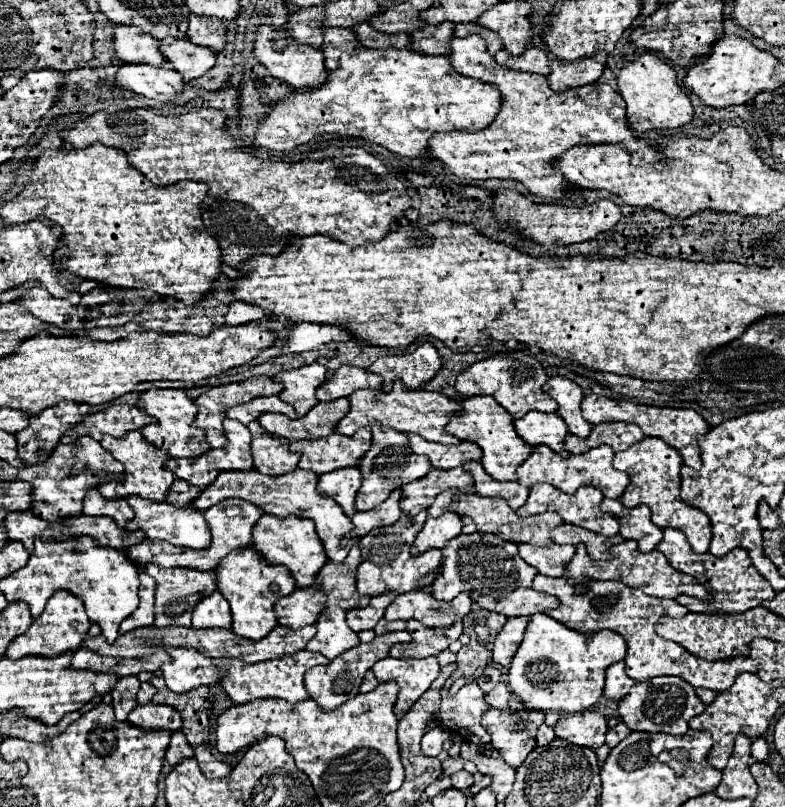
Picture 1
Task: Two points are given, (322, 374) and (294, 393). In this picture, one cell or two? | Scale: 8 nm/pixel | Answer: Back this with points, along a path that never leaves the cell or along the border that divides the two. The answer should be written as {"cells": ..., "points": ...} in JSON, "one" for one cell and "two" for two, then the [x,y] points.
{"cells":"one","points":[[310,381]]}

